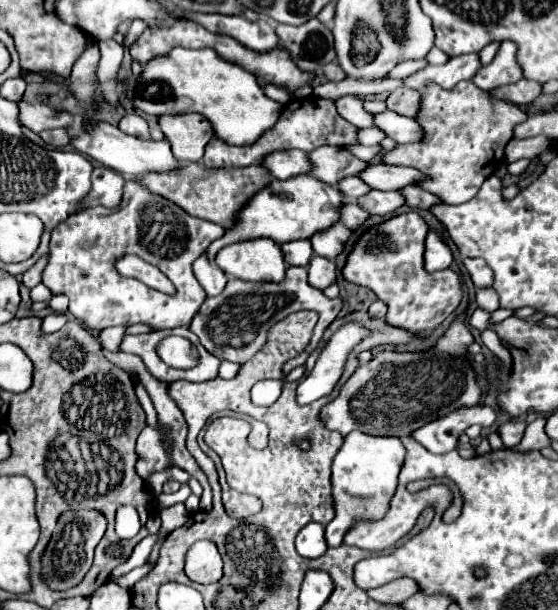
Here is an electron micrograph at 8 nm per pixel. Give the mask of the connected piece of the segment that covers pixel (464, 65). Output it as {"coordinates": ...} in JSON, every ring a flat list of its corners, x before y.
{"coordinates":[[477,53,471,55,459,55,451,57,445,65,435,65,435,67,425,67,409,77,405,77,405,85,411,89,423,89,427,81,435,81,443,89,455,87,463,79,471,79,477,71,481,69,481,61]]}

